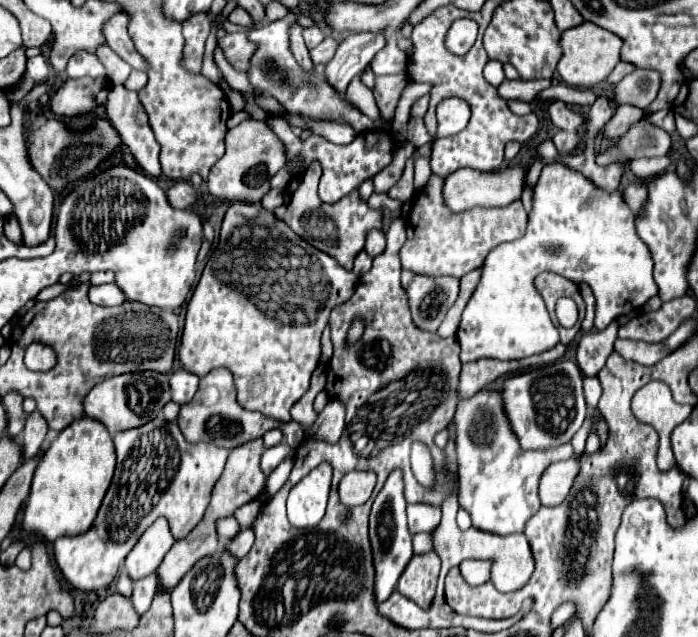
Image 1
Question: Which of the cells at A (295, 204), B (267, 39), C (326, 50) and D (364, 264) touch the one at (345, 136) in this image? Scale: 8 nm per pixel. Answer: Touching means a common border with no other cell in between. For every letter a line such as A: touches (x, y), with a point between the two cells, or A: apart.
A: apart
B: touches (335, 121)
C: apart
D: apart

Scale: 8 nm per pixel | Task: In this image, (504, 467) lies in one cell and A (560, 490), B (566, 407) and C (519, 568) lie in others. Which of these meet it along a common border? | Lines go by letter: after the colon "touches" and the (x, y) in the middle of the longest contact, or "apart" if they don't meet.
A: touches (545, 470)
B: touches (508, 417)
C: touches (495, 533)

